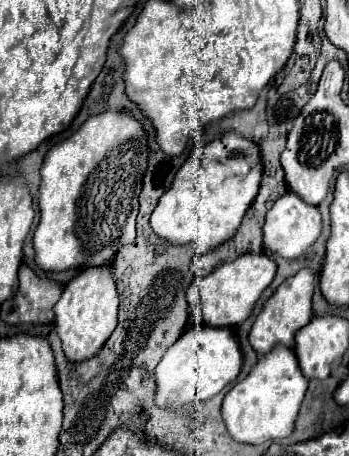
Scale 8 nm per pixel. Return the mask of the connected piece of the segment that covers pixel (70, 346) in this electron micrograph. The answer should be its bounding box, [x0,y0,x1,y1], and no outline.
[54,266,118,362]

